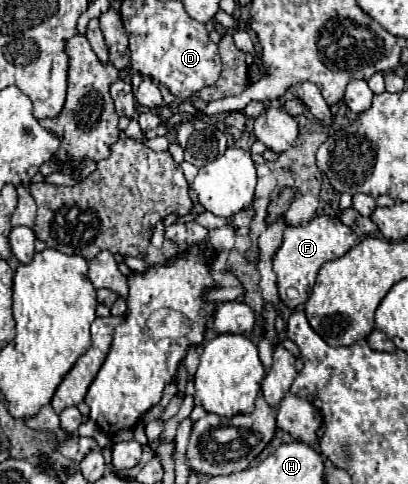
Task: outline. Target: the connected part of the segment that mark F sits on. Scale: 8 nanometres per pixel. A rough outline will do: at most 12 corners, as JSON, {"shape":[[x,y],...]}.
{"shape":[[339,217],[287,225],[273,257],[281,301],[303,305],[321,265],[357,243]]}

